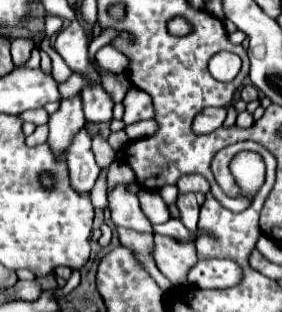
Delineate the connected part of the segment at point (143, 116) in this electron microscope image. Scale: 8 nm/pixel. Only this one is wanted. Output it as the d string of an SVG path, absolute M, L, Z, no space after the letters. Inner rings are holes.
M132 88L128 92L128 96L124 98L124 124L134 124L134 122L140 122L140 120L152 120L154 118L154 106L152 106L152 98L138 90L138 88Z

